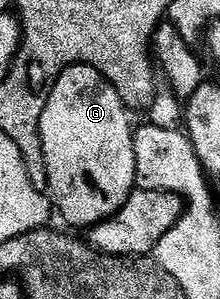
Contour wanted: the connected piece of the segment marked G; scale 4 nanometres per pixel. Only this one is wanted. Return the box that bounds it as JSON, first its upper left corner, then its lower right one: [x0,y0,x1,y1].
[42,64,138,226]

